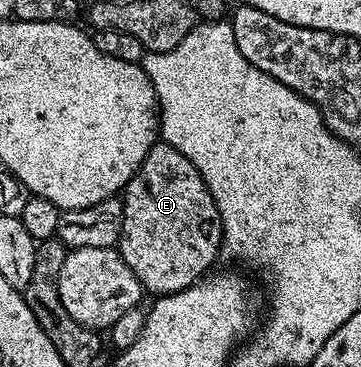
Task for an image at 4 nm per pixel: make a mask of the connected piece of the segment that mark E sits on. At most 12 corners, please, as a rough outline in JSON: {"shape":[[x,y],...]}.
{"shape":[[155,143],[124,188],[116,249],[143,292],[193,287],[220,213],[184,153]]}

